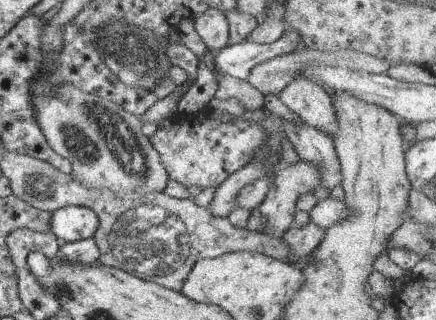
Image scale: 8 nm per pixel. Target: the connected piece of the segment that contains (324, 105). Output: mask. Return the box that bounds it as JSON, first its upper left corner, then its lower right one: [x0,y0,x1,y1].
[277,77,337,137]

